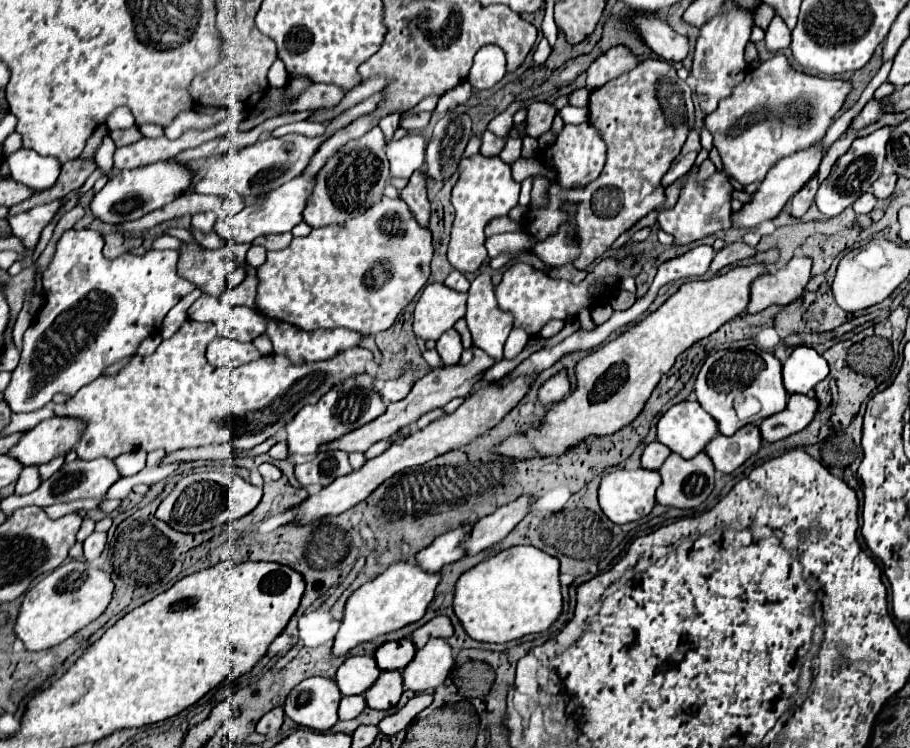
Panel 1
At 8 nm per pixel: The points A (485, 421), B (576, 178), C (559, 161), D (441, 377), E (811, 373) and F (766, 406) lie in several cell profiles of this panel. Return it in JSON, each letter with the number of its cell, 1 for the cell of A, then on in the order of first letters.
{"A":1,"B":2,"C":2,"D":3,"E":4,"F":5}

